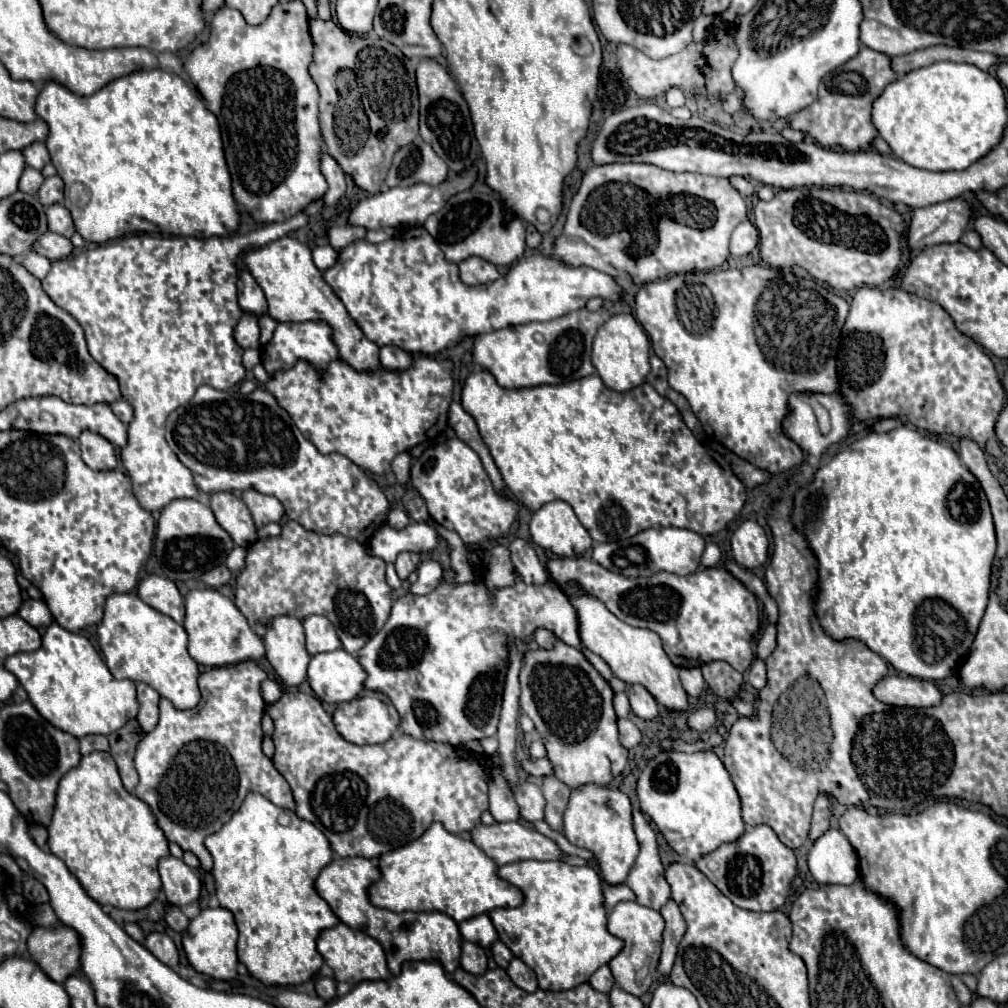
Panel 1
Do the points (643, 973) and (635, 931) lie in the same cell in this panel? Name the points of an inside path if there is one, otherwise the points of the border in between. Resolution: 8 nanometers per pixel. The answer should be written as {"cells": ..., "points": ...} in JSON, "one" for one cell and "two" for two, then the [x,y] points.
{"cells":"one","points":[[649,952]]}

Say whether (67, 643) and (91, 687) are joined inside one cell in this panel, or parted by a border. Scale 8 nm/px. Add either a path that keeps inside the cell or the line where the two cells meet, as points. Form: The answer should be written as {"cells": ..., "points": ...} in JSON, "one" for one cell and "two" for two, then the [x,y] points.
{"cells":"one","points":[[78,670],[85,676]]}

